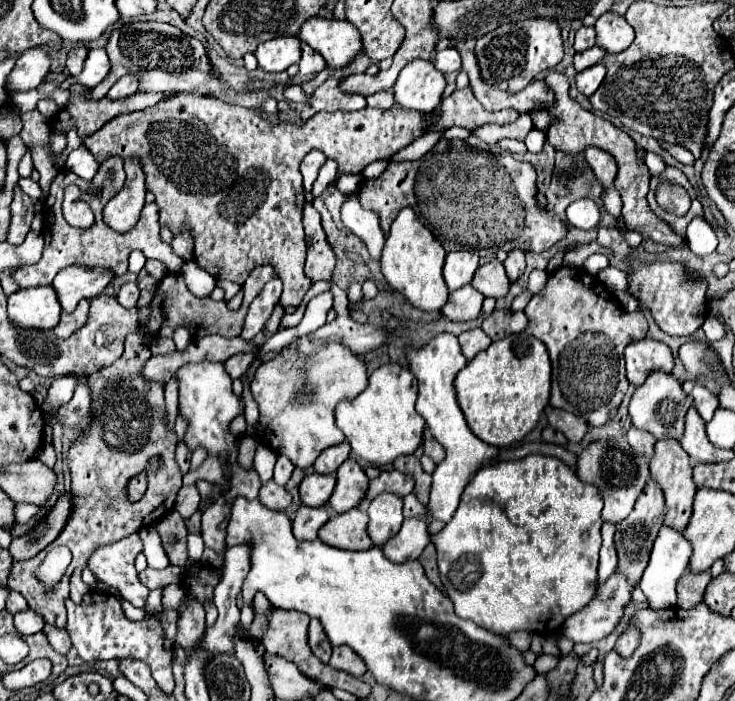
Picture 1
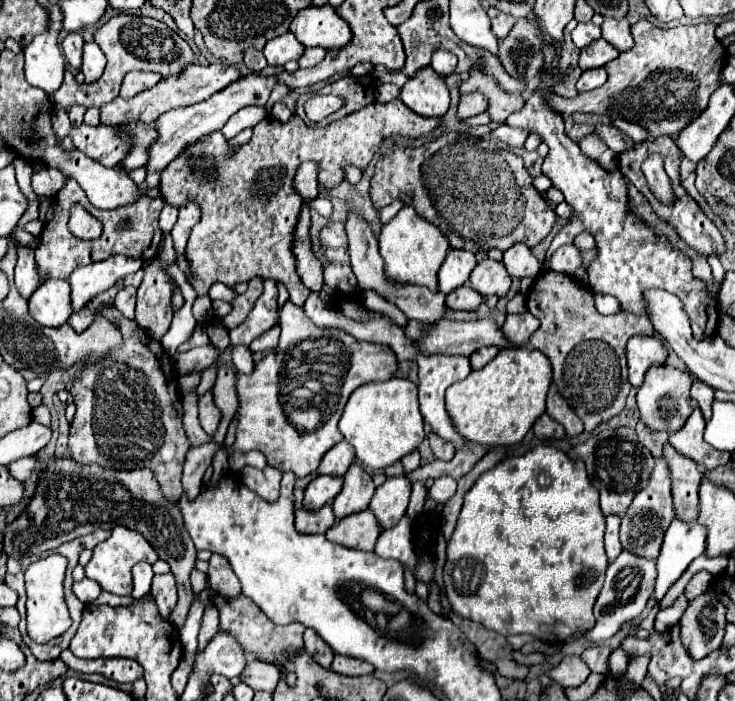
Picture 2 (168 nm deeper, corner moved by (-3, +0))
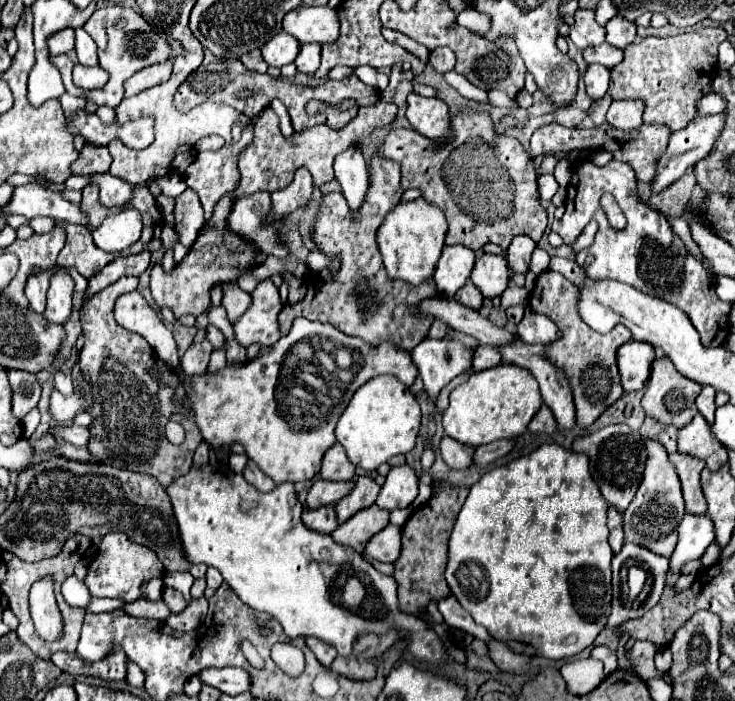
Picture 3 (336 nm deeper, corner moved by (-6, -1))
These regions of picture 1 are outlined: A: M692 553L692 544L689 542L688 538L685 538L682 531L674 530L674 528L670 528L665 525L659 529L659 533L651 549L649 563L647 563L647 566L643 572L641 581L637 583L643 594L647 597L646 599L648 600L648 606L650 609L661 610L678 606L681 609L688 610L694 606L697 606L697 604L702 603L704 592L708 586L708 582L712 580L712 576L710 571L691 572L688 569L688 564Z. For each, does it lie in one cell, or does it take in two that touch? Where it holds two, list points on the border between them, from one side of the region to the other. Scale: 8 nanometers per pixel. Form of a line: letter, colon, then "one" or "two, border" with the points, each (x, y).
A: two, border (687, 569), (675, 584), (676, 605)

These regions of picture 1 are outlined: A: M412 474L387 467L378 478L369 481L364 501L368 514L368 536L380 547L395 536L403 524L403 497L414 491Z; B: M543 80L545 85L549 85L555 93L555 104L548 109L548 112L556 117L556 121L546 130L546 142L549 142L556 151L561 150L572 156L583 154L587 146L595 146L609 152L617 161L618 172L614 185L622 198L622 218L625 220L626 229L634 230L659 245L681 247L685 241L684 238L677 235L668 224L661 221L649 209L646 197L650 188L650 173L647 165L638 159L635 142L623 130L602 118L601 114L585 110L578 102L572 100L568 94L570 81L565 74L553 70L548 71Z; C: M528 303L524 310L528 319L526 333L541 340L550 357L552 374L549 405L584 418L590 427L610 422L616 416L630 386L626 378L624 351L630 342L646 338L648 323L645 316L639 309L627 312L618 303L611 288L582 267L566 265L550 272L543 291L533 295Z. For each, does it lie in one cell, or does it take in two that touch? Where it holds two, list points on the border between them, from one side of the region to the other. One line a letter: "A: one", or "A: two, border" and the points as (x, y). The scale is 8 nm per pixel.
A: two, border (402, 497), (392, 491), (382, 491), (366, 503)
B: one
C: one

